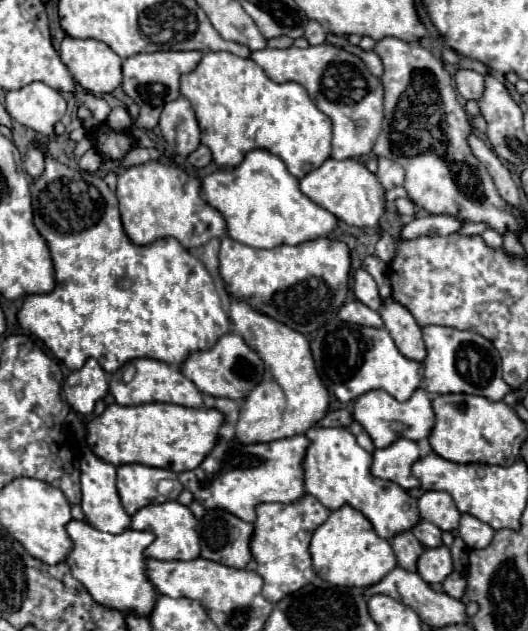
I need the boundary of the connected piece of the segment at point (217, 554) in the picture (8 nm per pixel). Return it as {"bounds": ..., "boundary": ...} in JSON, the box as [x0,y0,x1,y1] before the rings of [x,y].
{"bounds":[197,509,251,569],"boundary":[[[213,509],[199,521],[197,533],[201,537],[203,559],[235,569],[243,569],[251,561],[251,523],[245,523],[227,511]]]}

